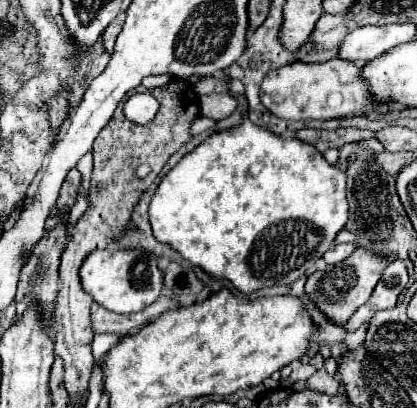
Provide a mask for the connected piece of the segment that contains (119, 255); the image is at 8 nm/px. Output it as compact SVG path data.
M144 248L96 250L88 254L88 258L84 260L80 268L80 280L84 290L100 306L118 314L144 310L162 294L162 288L164 288L164 274L158 266L158 256L154 252L146 252Z

